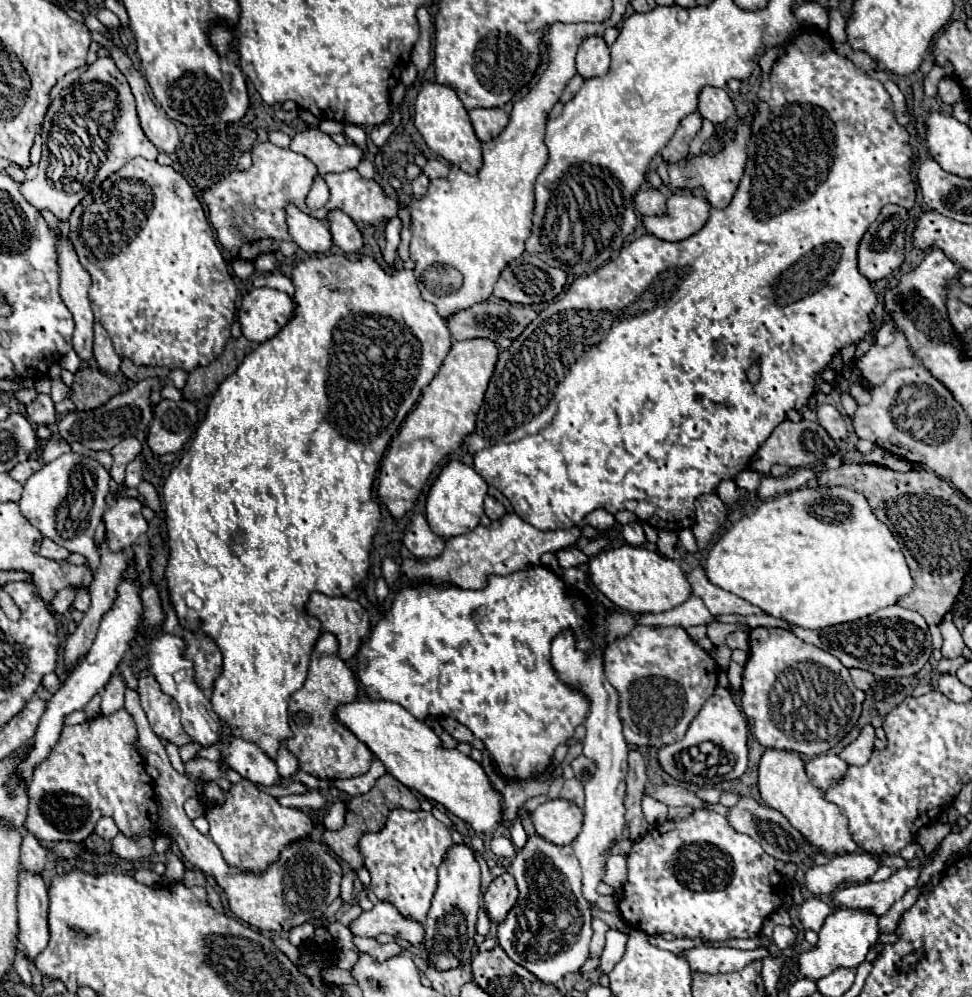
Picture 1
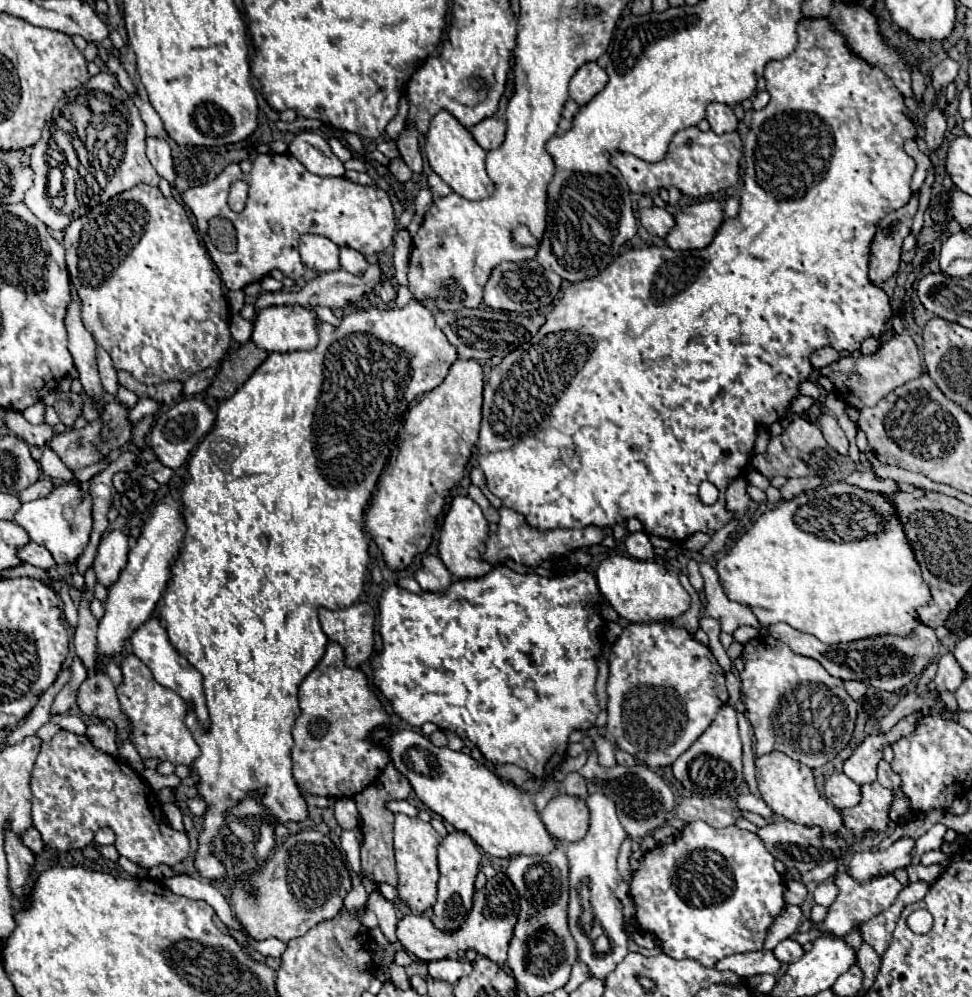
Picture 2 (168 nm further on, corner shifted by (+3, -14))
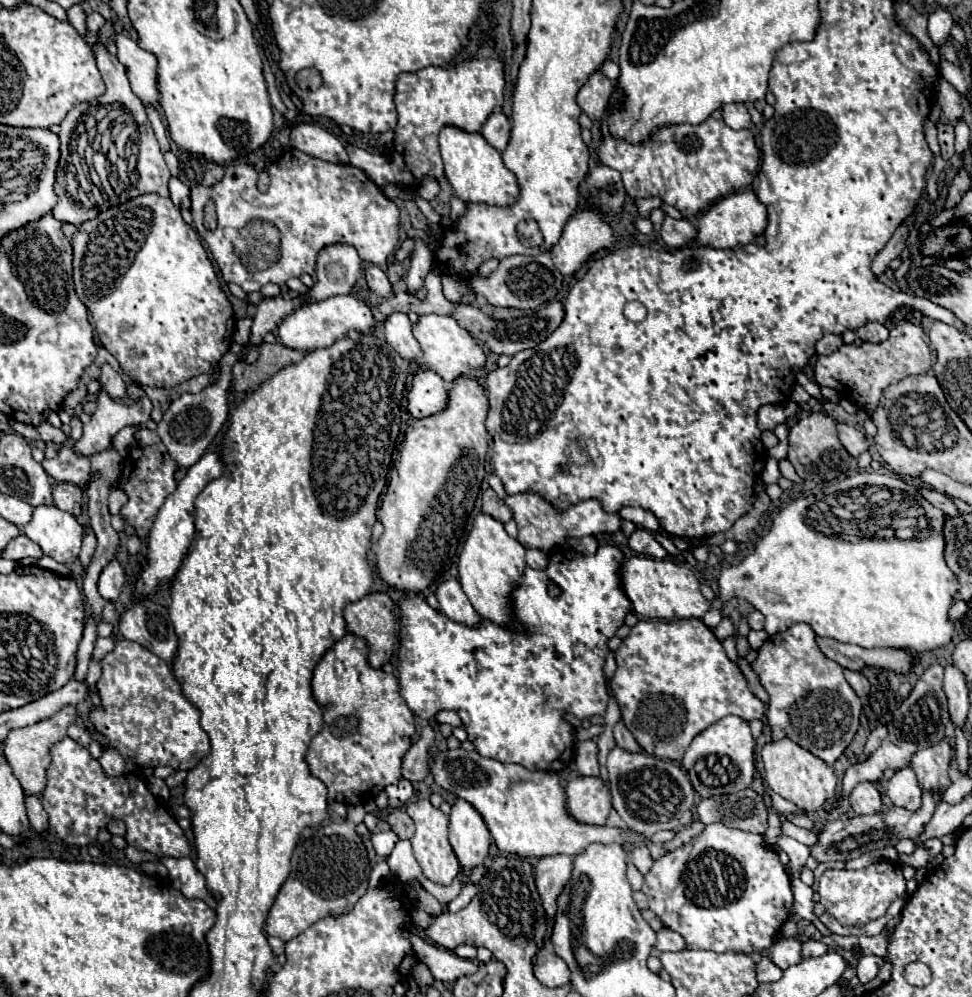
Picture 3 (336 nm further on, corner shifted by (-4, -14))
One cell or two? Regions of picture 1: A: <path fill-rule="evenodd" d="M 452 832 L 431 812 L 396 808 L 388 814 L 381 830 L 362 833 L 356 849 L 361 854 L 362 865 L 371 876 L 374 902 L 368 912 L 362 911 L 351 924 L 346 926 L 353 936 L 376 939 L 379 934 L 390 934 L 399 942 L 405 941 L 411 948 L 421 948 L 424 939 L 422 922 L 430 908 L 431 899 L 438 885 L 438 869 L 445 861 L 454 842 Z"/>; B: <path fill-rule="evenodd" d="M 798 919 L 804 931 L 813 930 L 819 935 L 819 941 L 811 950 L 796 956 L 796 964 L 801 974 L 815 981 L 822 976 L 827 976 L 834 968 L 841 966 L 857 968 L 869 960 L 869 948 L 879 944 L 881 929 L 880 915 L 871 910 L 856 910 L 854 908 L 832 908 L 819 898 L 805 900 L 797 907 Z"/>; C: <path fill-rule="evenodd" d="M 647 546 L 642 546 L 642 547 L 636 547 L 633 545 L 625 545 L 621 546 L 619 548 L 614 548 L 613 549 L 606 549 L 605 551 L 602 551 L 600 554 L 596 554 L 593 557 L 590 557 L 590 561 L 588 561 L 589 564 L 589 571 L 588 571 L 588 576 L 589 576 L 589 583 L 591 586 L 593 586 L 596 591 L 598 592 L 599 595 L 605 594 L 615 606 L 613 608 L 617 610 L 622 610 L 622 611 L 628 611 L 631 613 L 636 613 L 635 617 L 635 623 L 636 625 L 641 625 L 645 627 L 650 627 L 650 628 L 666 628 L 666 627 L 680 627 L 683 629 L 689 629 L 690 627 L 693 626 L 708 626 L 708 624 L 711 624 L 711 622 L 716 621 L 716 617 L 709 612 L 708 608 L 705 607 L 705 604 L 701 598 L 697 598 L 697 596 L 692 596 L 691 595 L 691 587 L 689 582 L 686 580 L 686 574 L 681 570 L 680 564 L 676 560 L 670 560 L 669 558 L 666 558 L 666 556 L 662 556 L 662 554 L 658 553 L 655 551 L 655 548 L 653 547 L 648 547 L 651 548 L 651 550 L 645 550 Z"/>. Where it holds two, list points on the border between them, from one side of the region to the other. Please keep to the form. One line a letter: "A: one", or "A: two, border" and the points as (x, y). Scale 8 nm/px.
A: two, border (381, 901), (388, 901), (406, 918), (414, 919), (421, 923)
B: two, border (834, 908), (824, 920), (818, 932)
C: two, border (691, 595), (670, 609), (657, 612), (639, 612), (637, 614)

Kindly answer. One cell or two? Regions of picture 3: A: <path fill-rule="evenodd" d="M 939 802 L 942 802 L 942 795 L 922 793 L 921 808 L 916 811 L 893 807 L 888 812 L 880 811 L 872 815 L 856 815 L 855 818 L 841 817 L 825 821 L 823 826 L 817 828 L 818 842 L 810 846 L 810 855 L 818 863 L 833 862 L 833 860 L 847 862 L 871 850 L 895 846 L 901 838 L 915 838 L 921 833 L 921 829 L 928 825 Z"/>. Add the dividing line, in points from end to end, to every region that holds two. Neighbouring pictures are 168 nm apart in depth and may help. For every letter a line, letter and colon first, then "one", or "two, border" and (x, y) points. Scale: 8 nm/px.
A: one

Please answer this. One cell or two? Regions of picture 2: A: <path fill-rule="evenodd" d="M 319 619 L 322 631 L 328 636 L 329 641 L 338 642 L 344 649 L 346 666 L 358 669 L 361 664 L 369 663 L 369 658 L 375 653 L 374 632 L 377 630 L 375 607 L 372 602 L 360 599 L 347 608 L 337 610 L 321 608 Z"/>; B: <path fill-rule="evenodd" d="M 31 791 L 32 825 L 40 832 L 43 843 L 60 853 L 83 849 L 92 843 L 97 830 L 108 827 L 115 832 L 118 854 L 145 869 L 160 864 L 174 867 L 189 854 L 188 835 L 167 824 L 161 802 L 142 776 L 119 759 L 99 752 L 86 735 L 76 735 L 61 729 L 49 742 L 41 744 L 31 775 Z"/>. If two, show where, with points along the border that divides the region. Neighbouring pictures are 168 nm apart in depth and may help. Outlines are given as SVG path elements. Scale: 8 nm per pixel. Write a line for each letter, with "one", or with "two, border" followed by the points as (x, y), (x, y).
A: one
B: one

